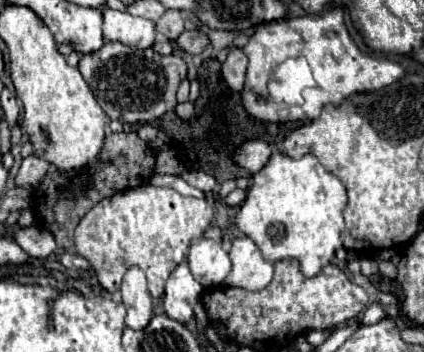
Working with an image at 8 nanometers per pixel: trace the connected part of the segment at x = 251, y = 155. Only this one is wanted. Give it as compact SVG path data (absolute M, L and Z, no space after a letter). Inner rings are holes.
M249 140L249 142L245 142L237 150L235 162L239 166L243 166L245 170L249 170L251 174L255 174L255 172L259 172L269 162L271 152L273 150L271 150L271 146L267 142L263 142L263 140Z

